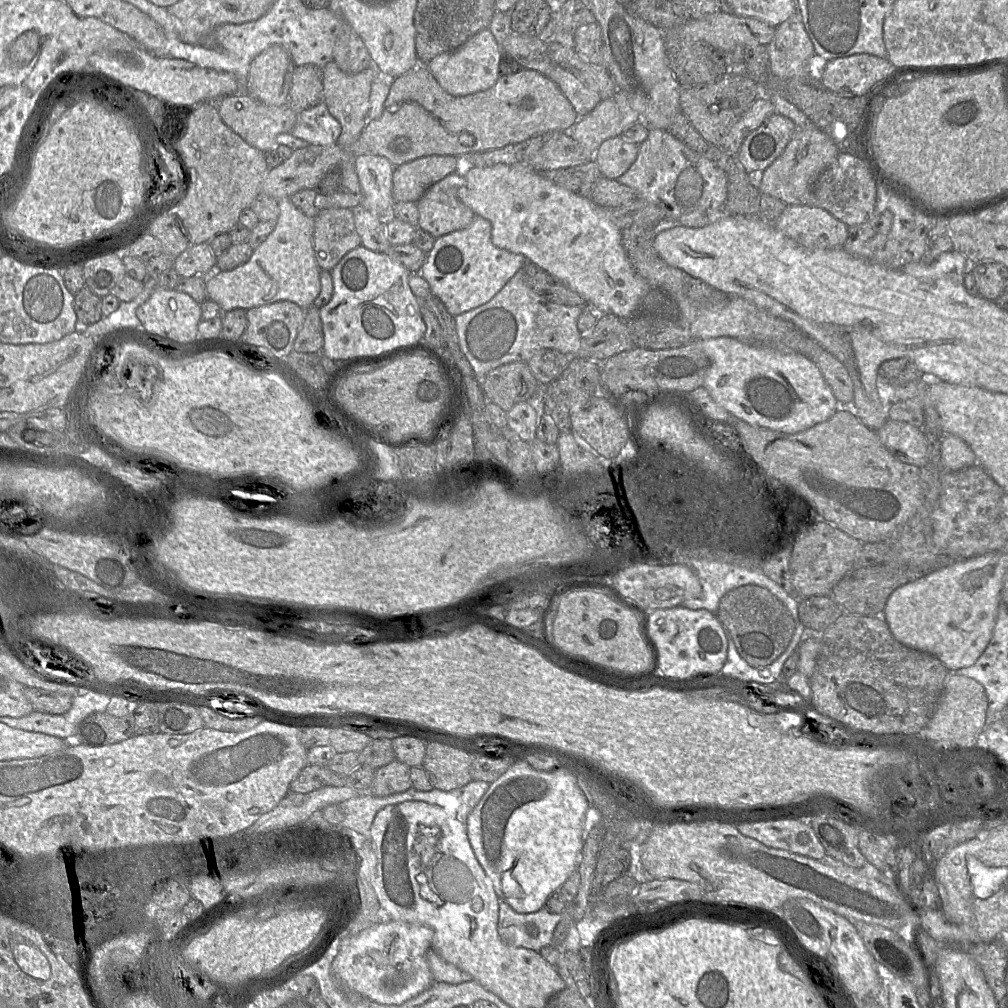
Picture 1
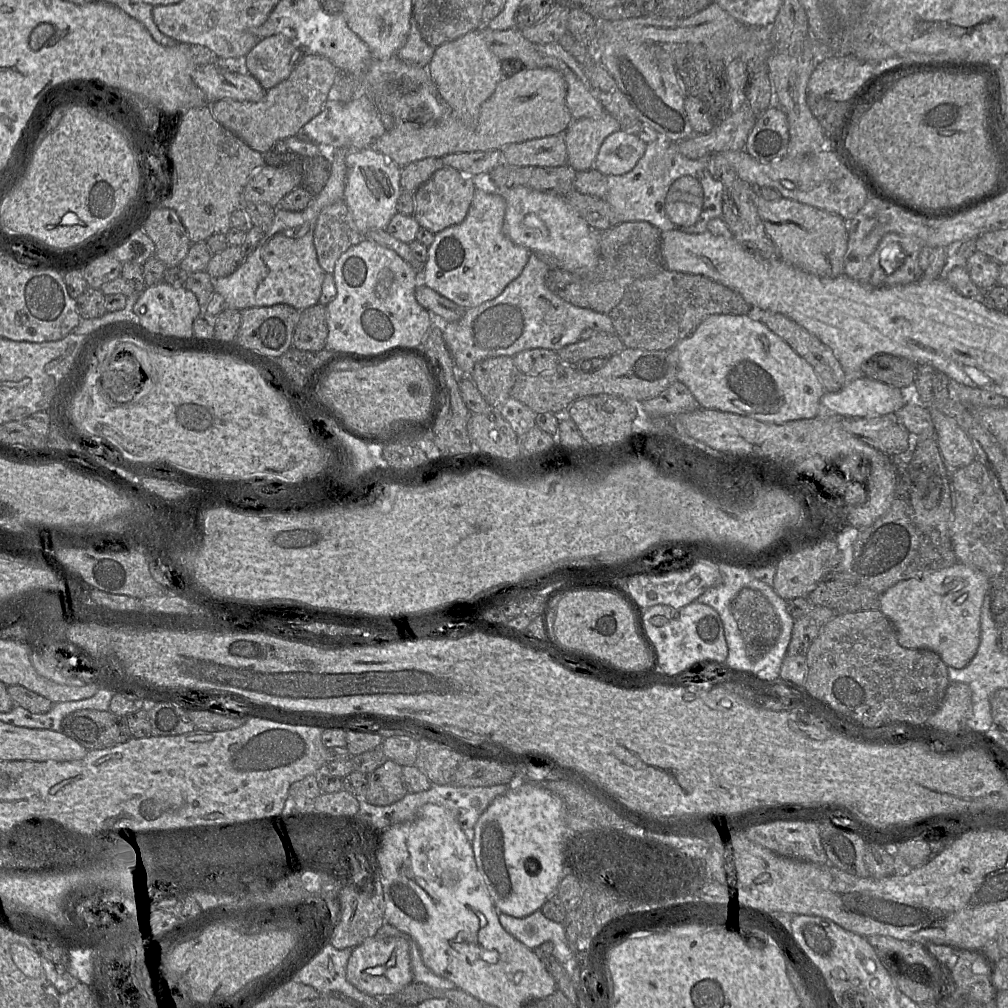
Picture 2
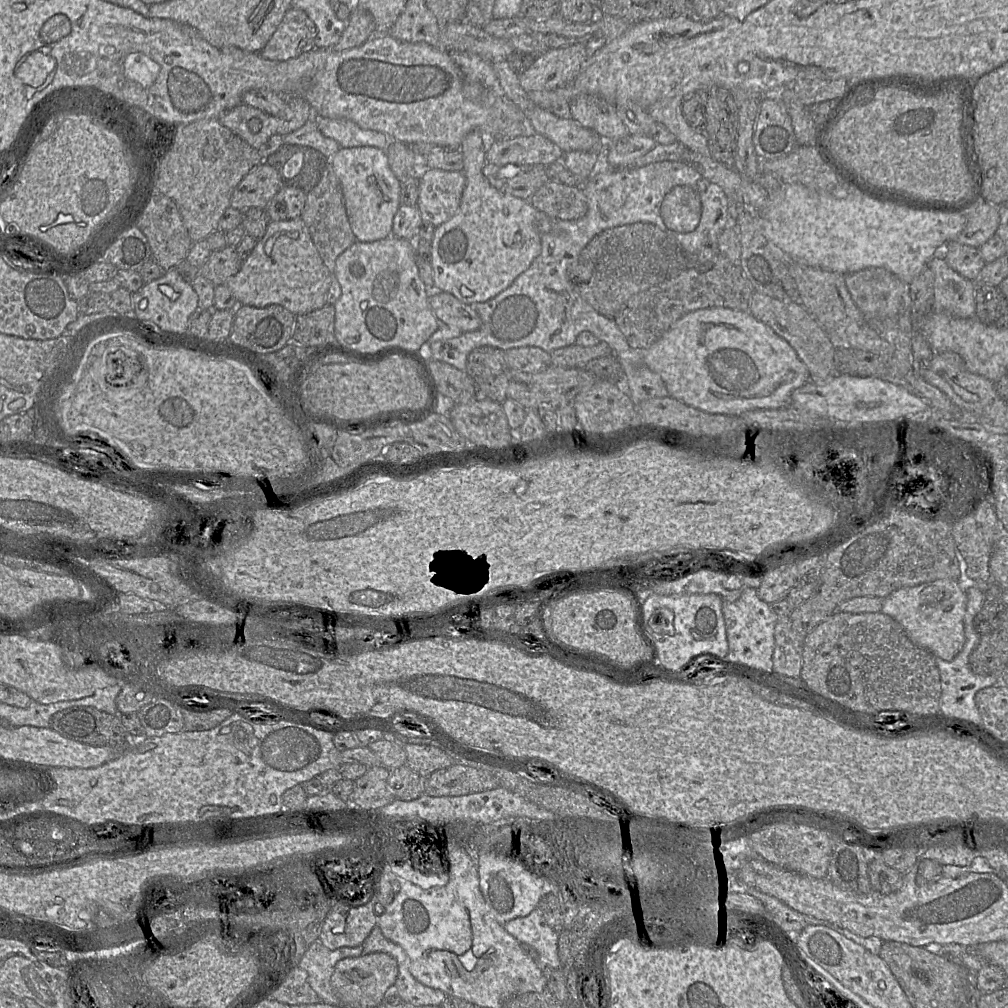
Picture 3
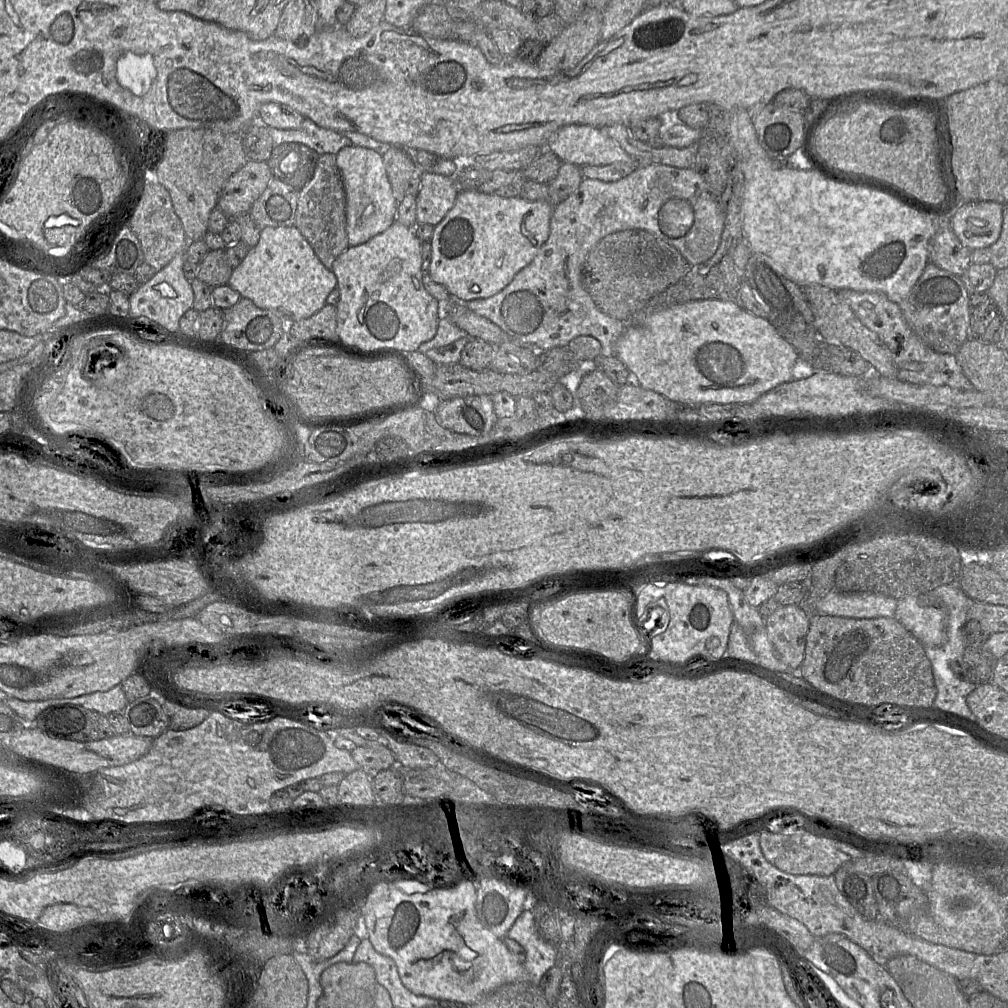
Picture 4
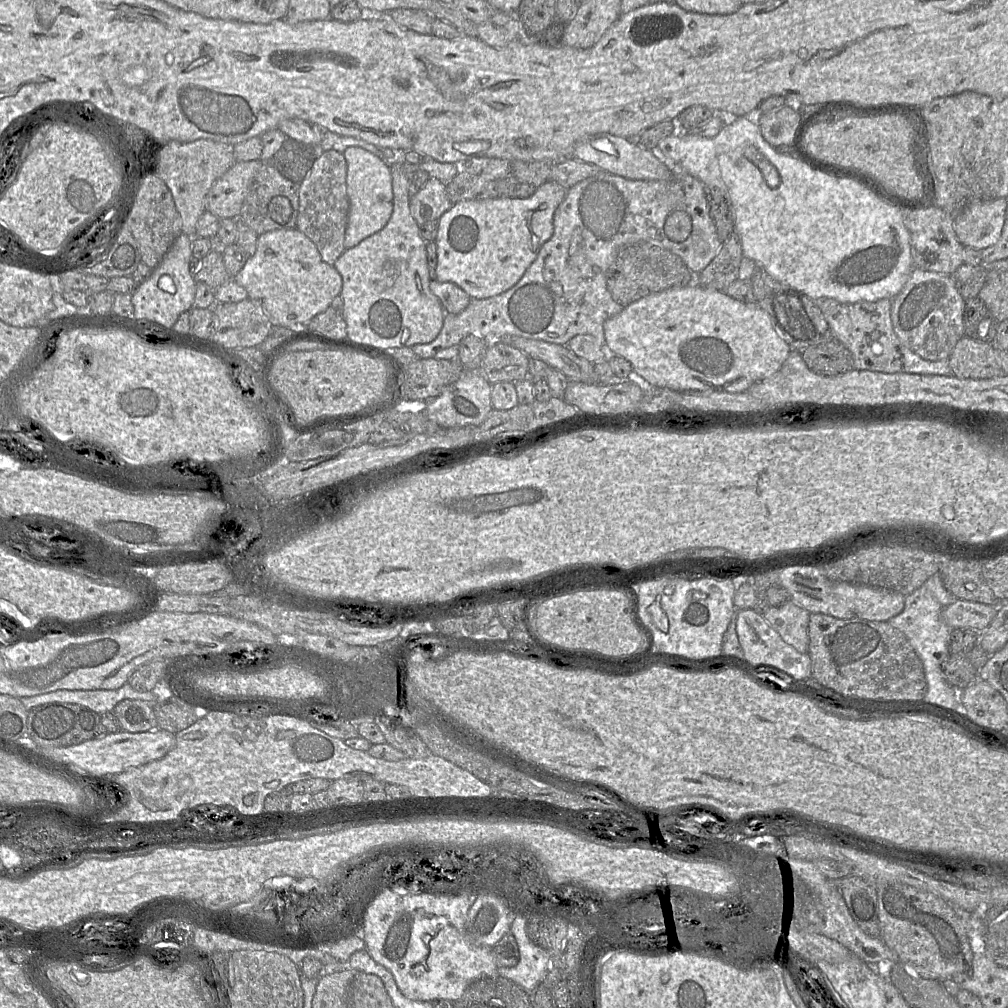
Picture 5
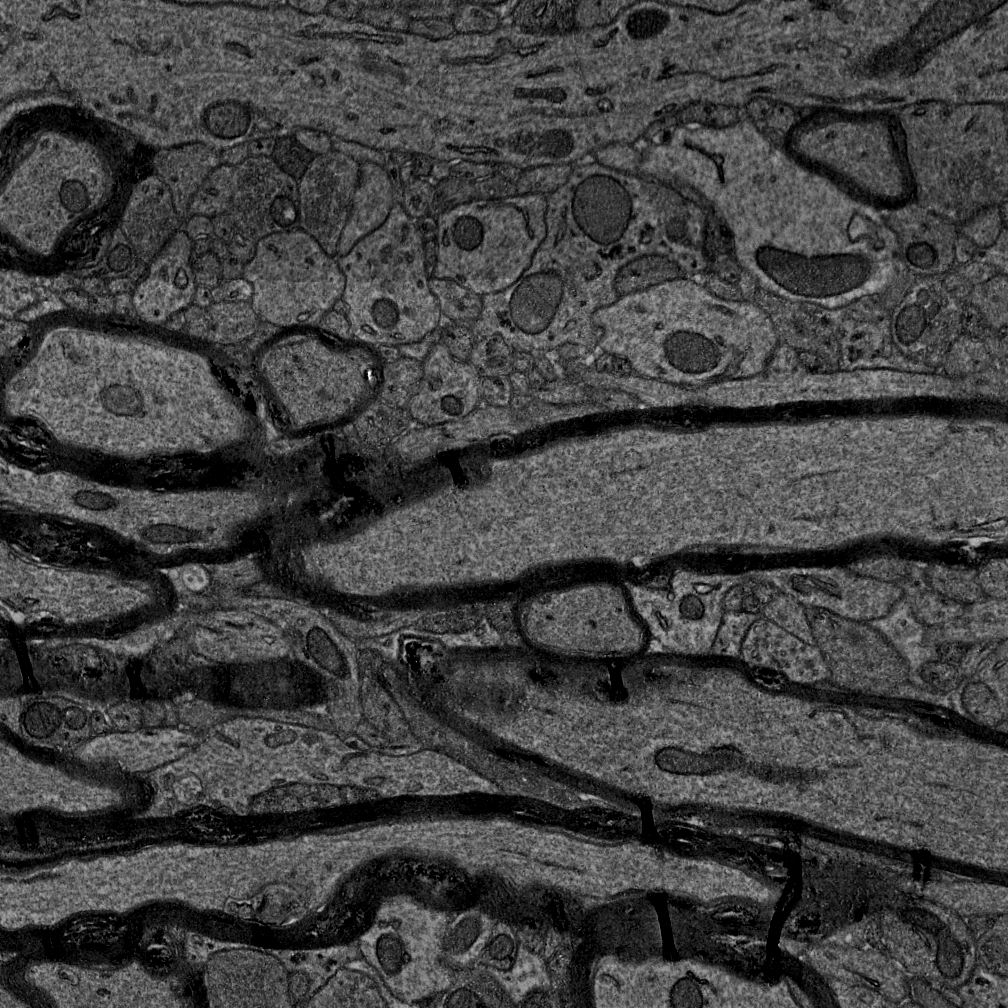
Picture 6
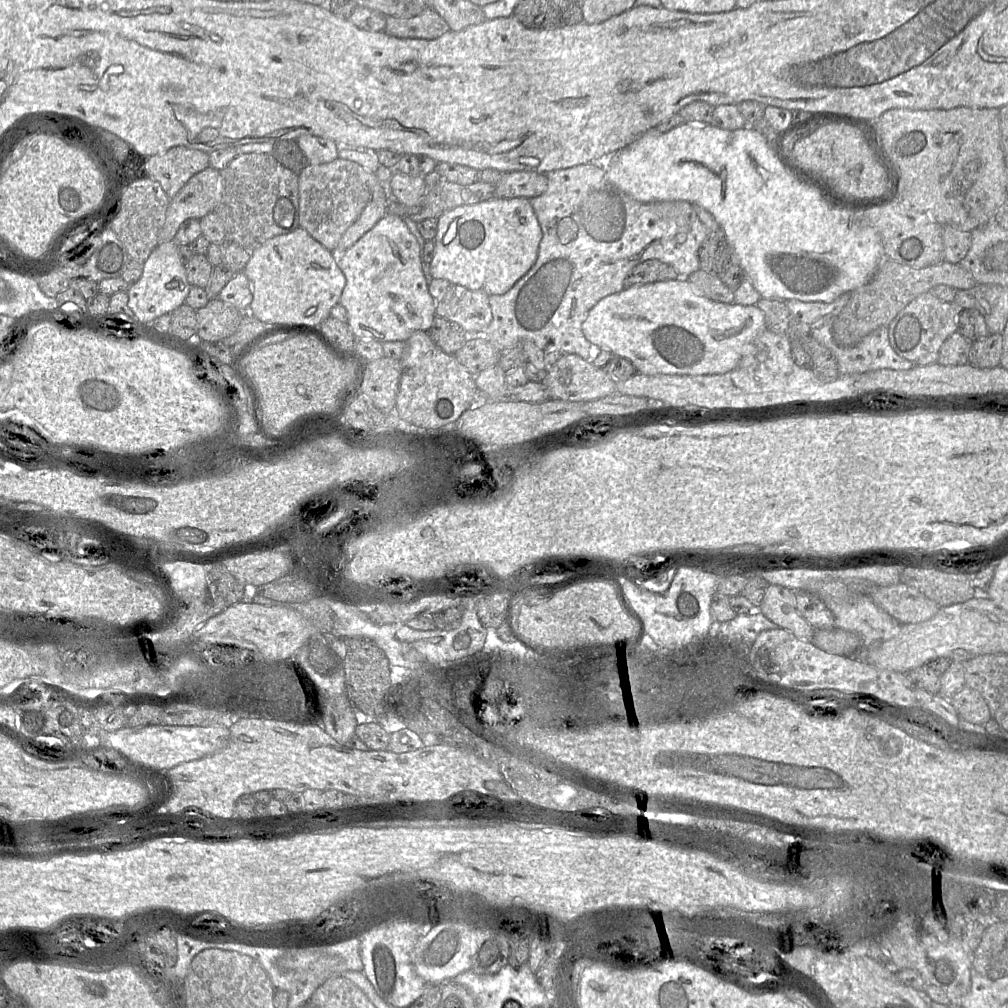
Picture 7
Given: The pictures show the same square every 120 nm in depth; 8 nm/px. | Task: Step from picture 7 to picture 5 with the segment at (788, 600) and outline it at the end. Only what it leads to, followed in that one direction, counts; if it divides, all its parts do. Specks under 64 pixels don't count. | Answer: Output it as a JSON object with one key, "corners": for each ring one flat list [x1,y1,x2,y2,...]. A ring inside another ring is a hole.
{"corners":[[791,600,781,606,770,606,762,615,782,640,799,653,808,653,808,621,810,613]]}

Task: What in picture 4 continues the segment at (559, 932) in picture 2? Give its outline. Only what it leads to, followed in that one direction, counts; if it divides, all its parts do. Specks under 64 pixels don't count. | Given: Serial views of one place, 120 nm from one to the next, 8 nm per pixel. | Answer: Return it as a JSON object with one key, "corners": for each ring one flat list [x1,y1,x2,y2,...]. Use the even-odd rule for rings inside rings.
{"corners":[[524,910,516,919,512,927,507,933,507,937,518,942,526,951,525,961,523,966,528,973,528,981,520,982,531,982,533,985,539,985,543,975,552,967,556,965,556,946,545,941,538,933,536,924,531,910]]}

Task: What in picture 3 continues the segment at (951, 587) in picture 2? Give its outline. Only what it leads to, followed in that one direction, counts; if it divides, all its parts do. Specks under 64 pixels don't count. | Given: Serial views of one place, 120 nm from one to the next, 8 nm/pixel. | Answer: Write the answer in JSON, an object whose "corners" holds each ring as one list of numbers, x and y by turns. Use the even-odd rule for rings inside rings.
{"corners":[[939,579,893,591,884,598,881,612,896,620,916,646,926,649,935,657,951,661,963,649,966,641,966,606,967,595,959,582]]}

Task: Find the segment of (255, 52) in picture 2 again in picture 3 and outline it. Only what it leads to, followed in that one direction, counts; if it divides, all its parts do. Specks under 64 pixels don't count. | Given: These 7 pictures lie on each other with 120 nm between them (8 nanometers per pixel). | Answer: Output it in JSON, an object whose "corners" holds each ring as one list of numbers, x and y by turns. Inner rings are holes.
{"corners":[[289,8,277,29,259,52,268,60,285,61,312,50,317,29,307,14]]}

